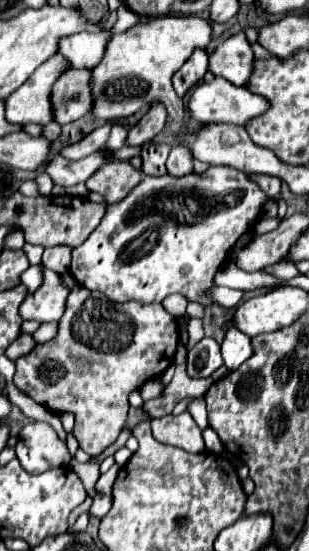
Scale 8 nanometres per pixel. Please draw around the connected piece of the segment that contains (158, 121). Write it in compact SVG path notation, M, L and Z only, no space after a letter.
M158 102L152 104L150 110L146 112L146 116L142 116L140 122L130 128L126 144L128 146L140 146L140 144L150 142L162 130L164 120L166 120L166 108Z

